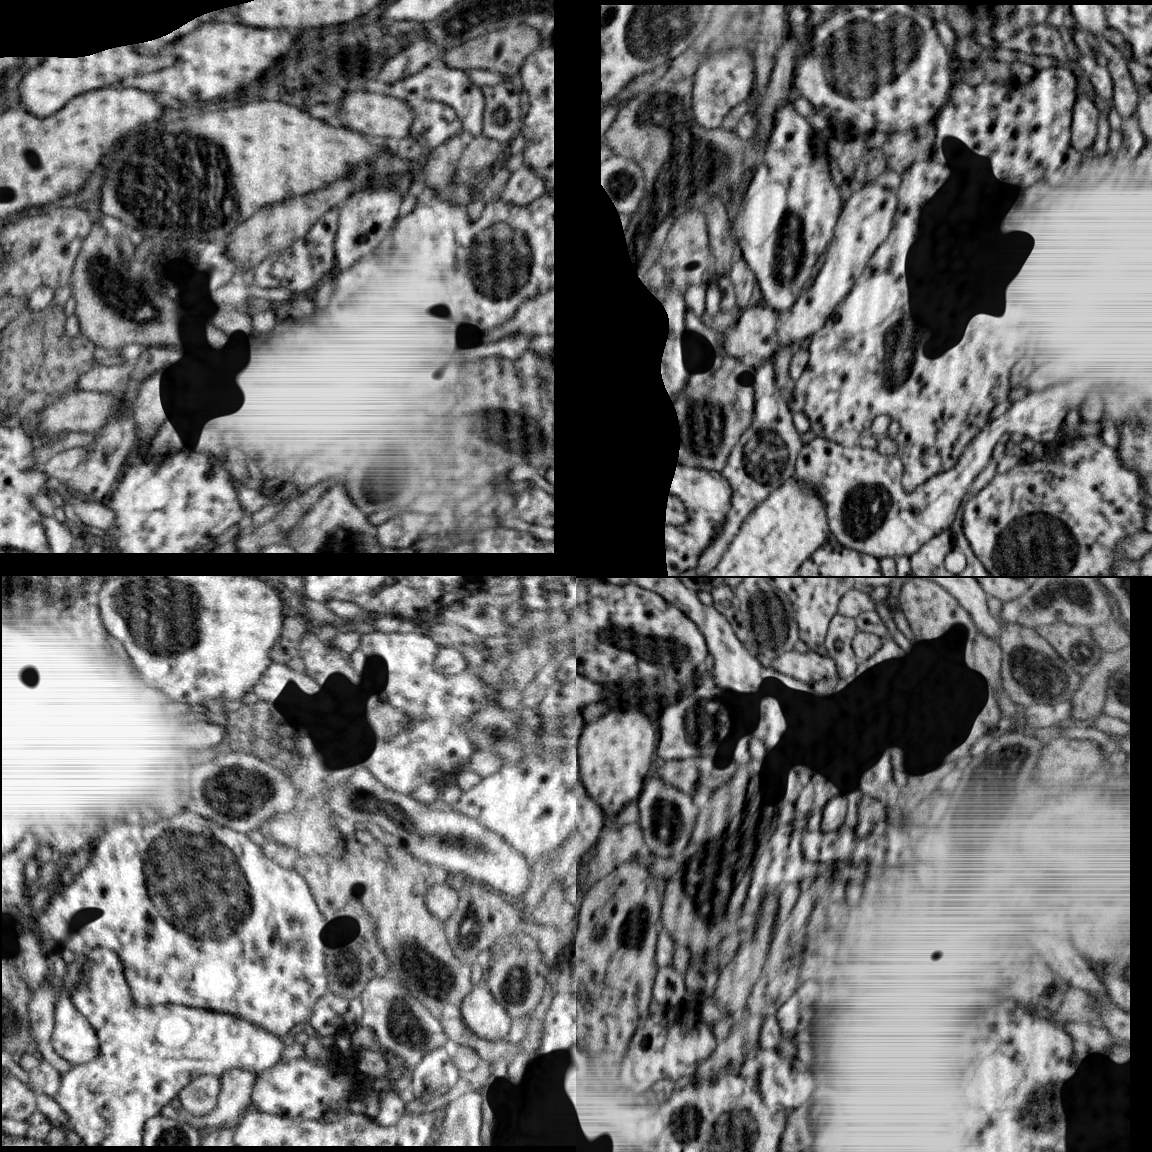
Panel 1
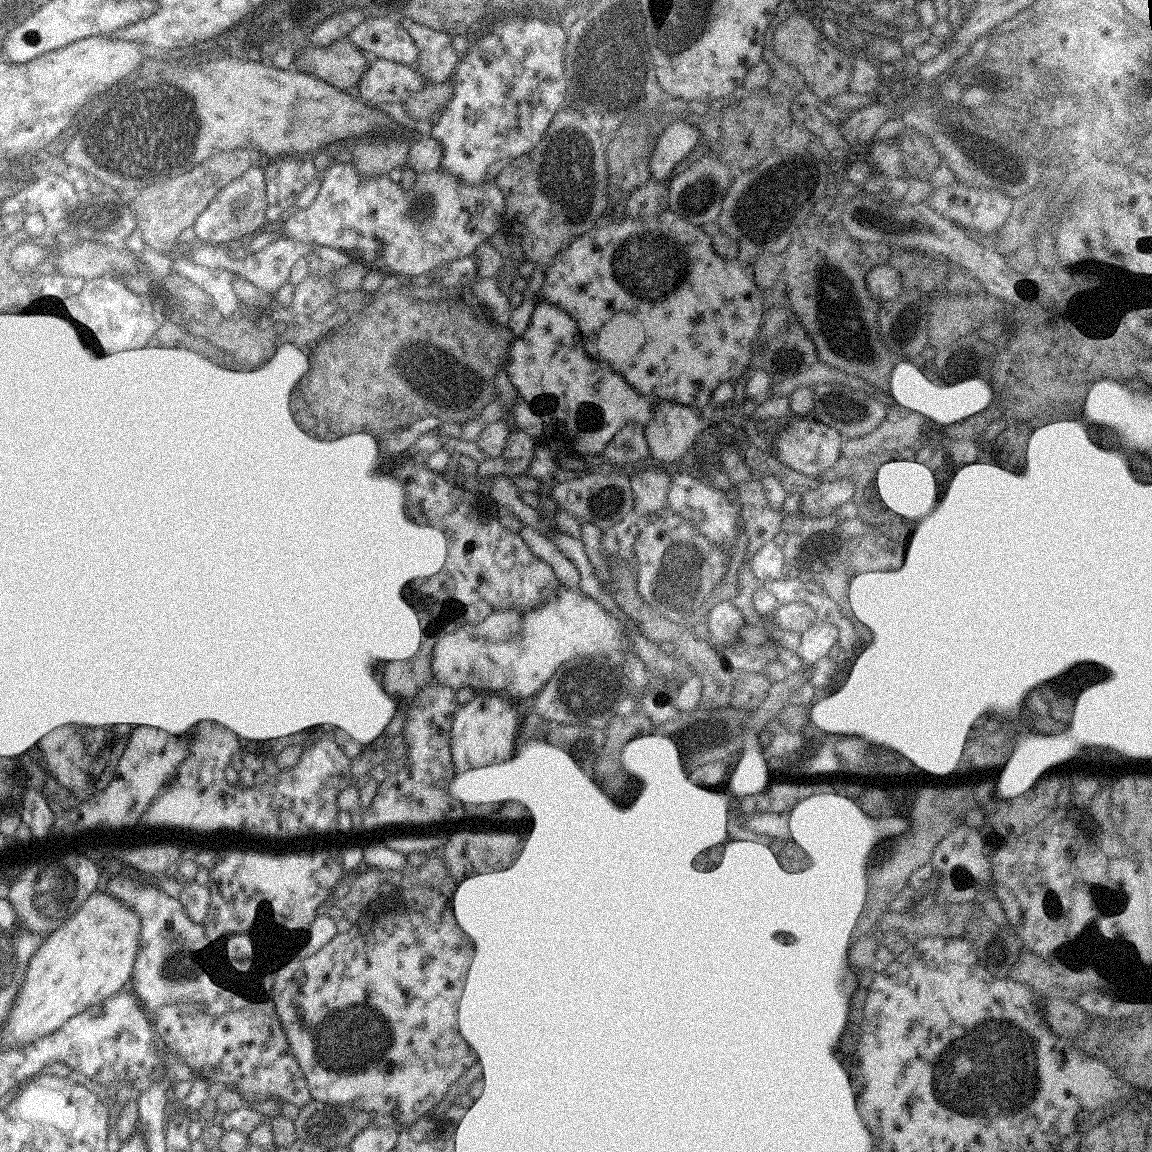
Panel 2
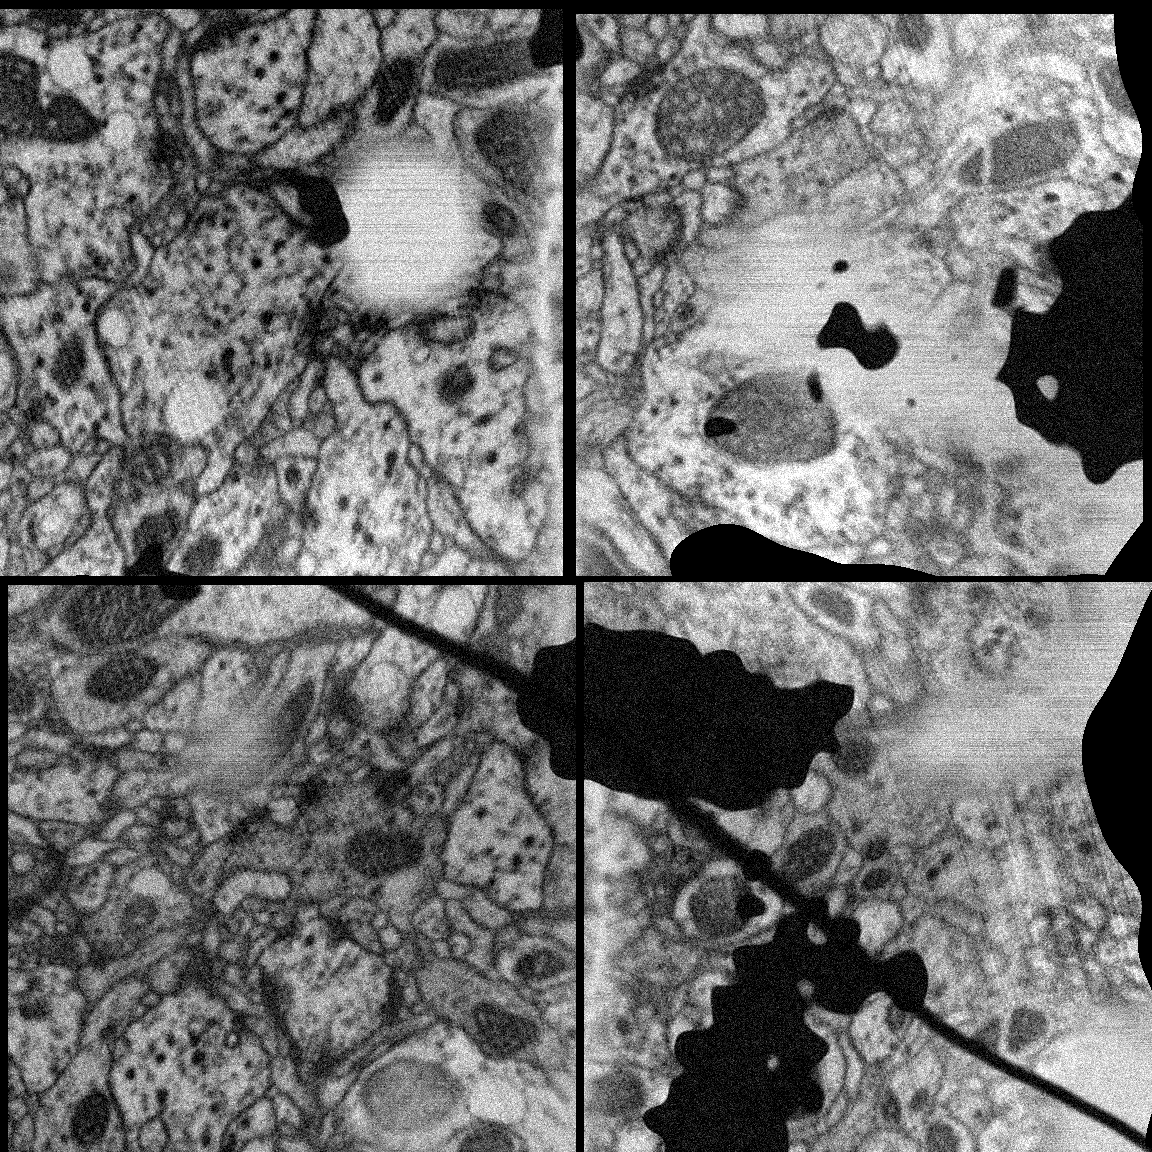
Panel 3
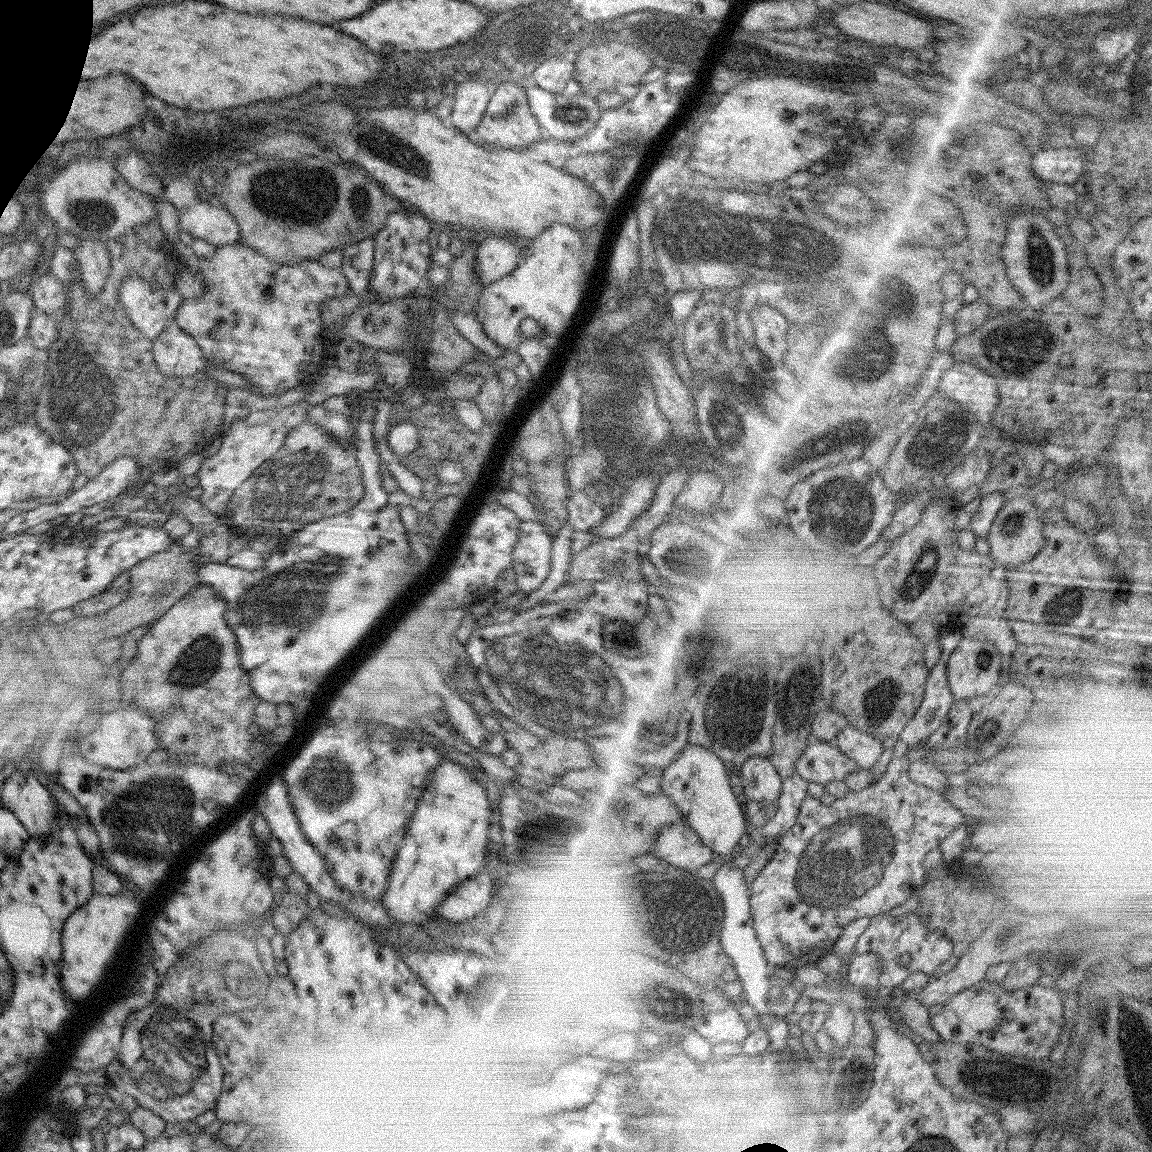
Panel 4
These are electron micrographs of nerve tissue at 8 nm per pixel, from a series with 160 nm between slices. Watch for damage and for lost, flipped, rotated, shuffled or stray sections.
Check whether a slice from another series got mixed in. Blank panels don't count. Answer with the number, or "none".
none

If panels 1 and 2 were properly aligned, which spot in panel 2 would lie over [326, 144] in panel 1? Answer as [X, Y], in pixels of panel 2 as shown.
[265, 88]

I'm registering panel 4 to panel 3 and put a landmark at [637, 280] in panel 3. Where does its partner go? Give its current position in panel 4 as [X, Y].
[801, 1043]

